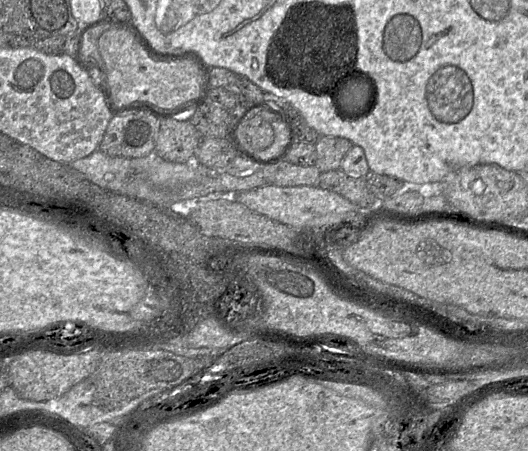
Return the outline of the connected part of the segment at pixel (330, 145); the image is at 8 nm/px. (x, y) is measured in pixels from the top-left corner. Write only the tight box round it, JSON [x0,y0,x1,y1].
[315,136,353,172]

